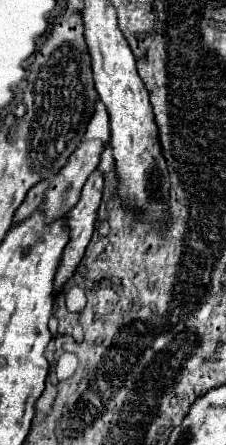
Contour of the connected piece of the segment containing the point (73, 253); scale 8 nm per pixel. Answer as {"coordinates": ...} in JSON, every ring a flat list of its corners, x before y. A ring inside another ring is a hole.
{"coordinates":[[95,169,83,191,79,203,67,213,67,225,69,225,69,243,63,251,57,275,55,275,55,289,61,291,63,283,73,275,75,267,85,255,85,249,89,245,89,239,95,231,95,221,97,221,97,211,101,205,101,195,103,195,103,171]]}

